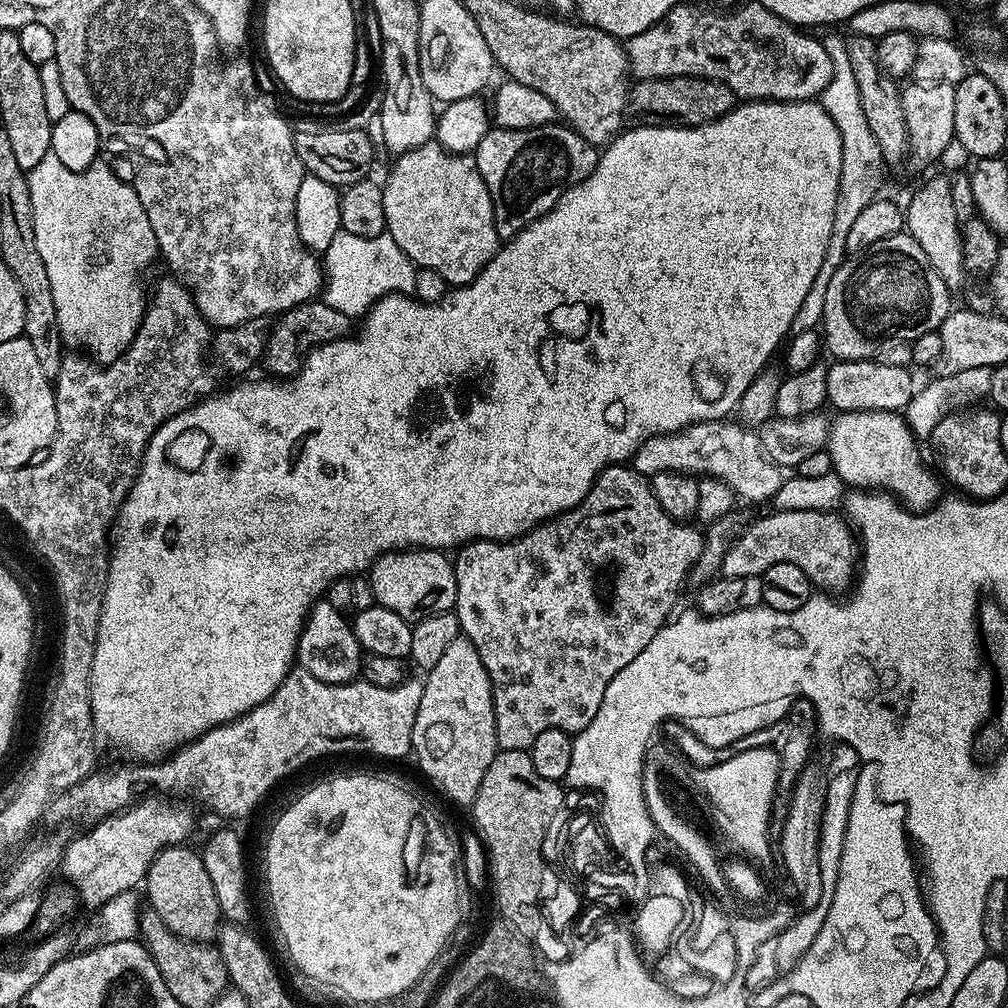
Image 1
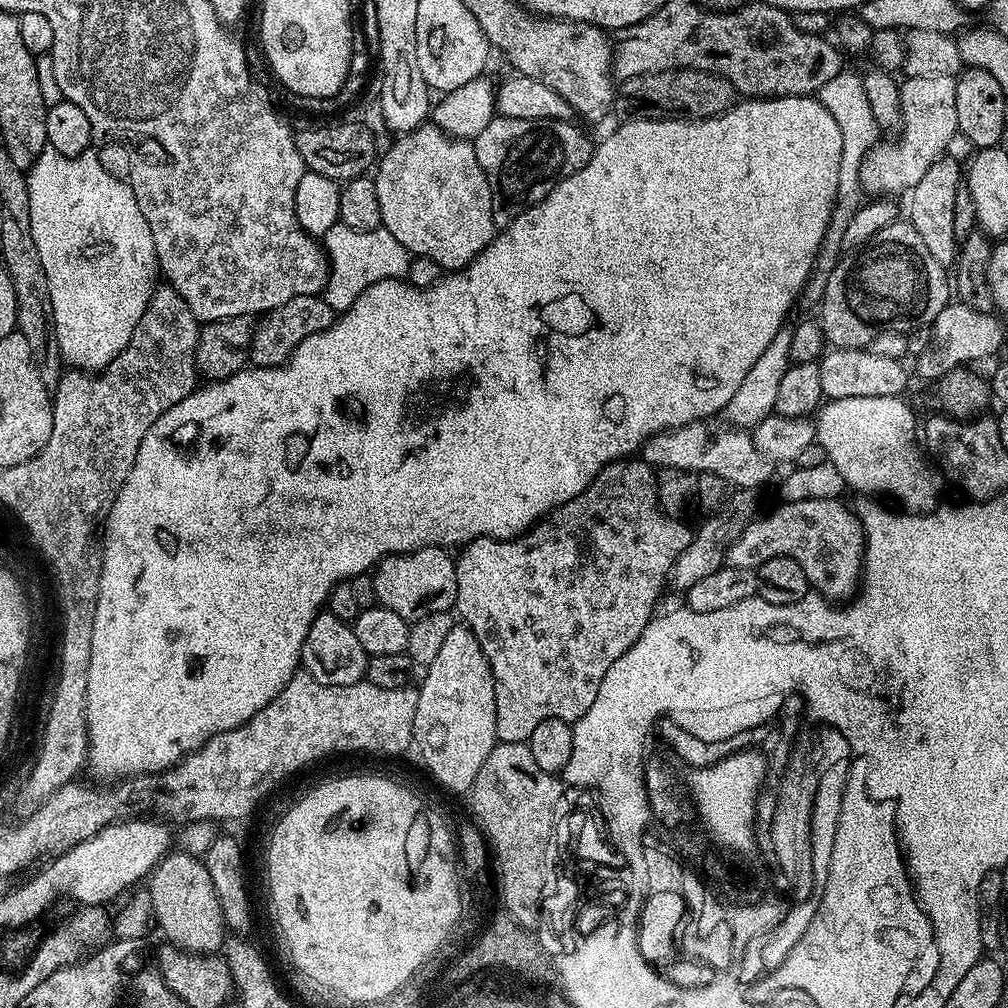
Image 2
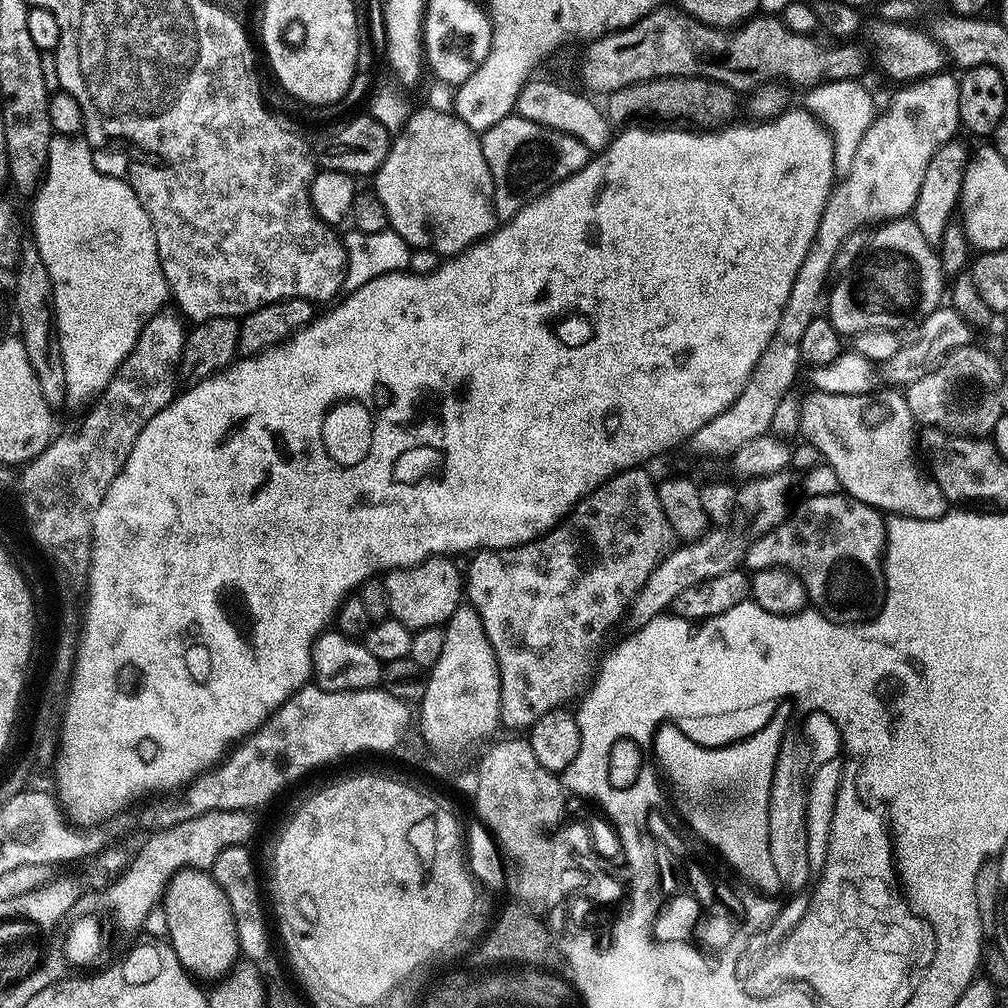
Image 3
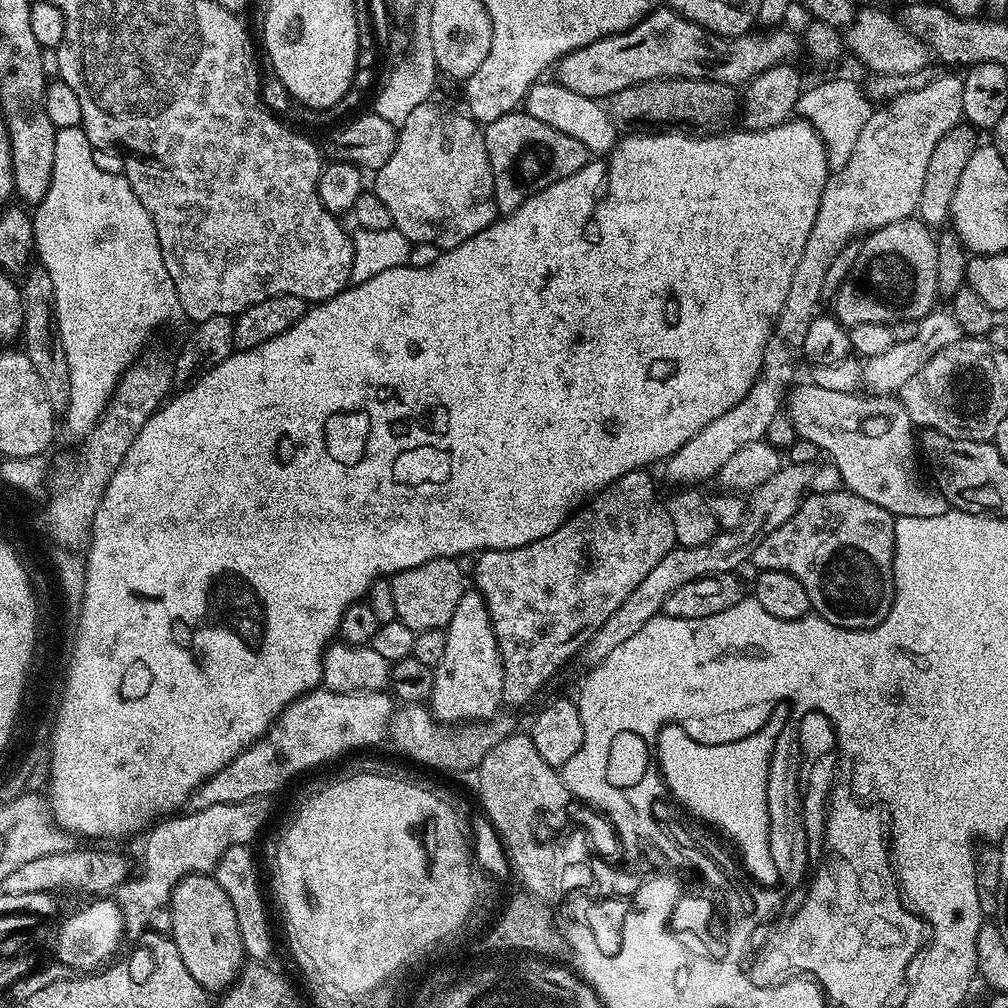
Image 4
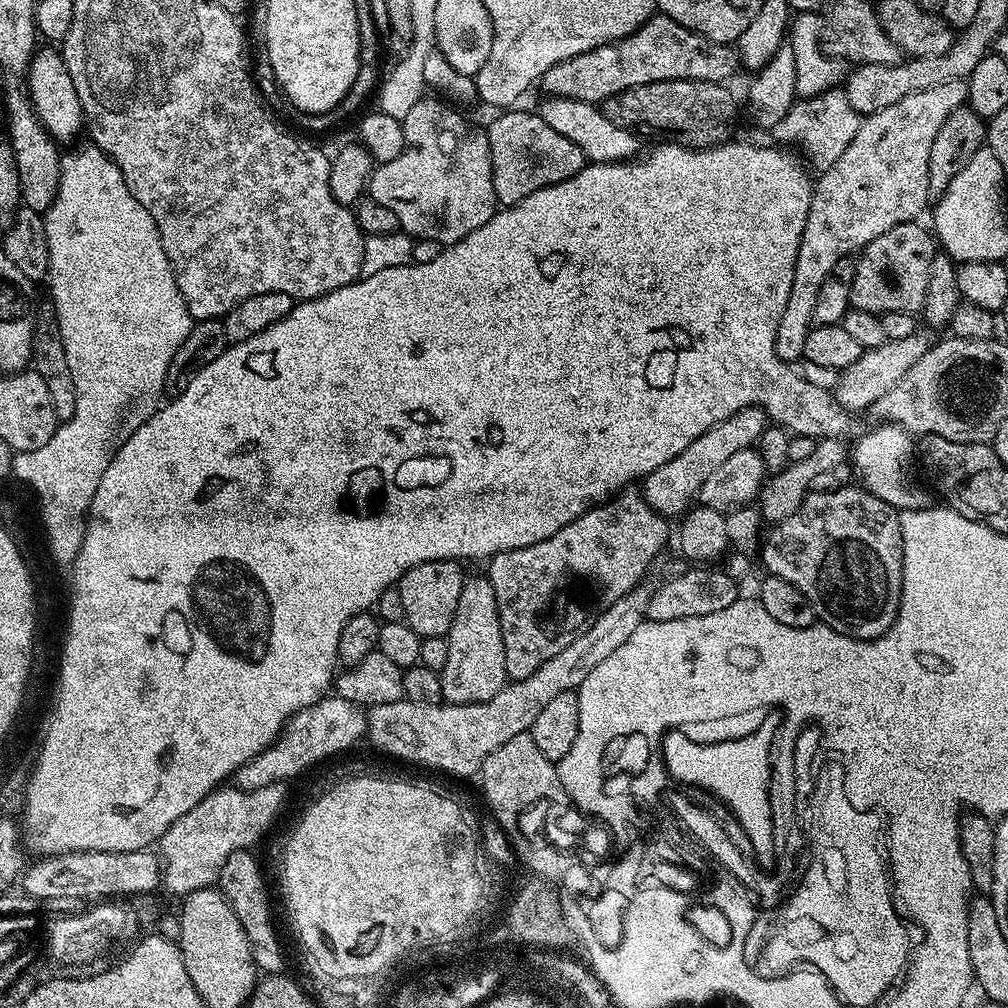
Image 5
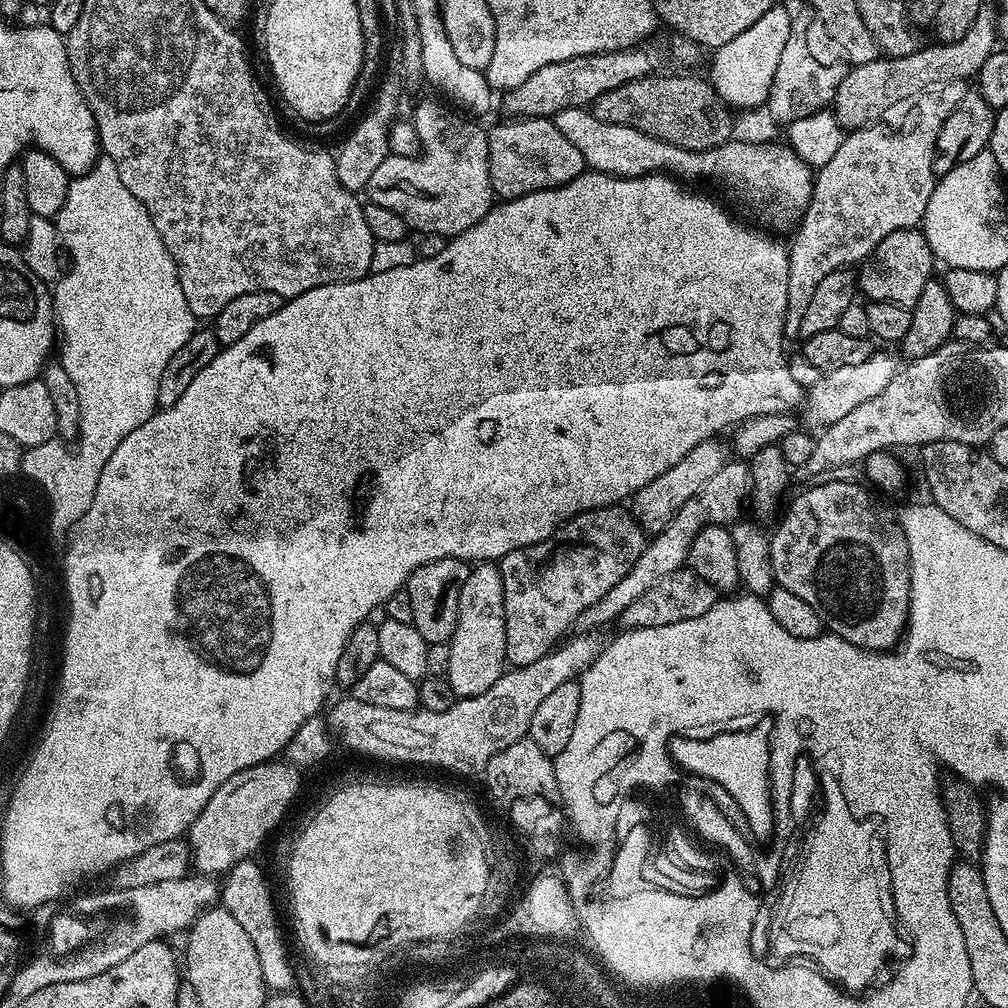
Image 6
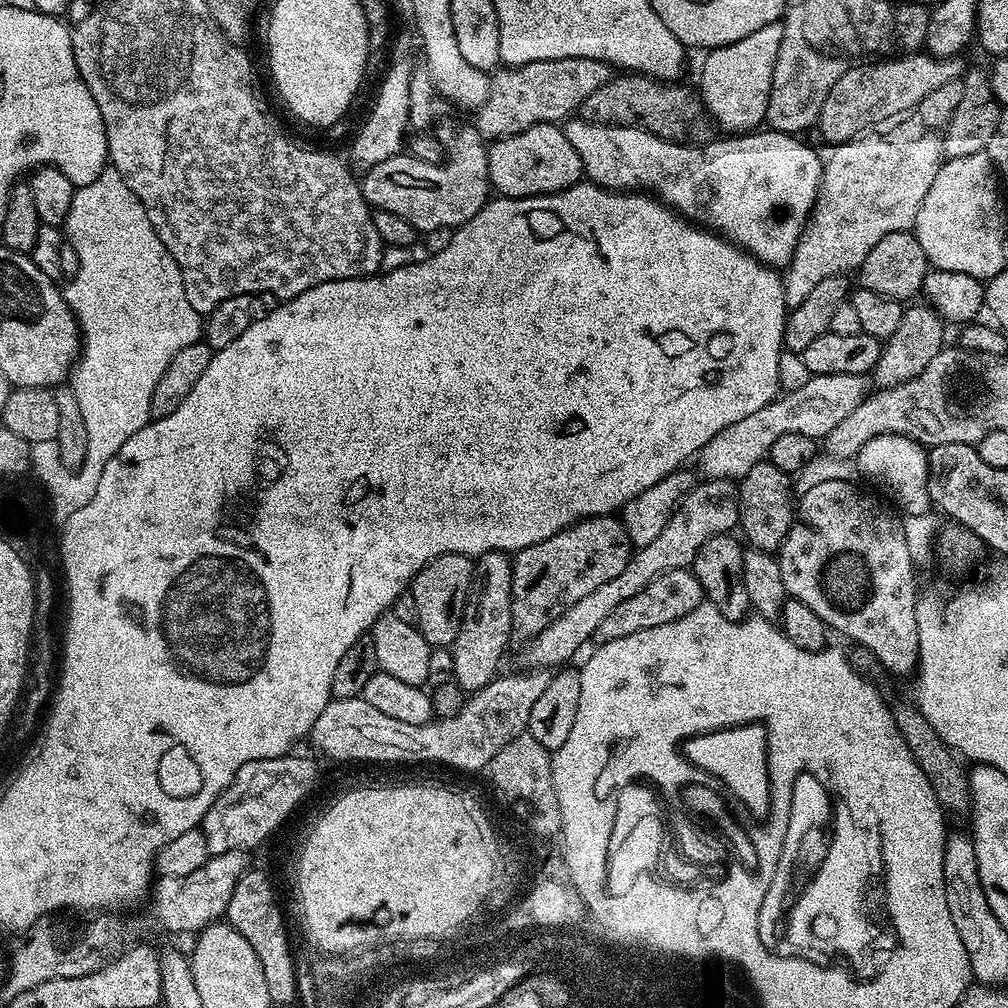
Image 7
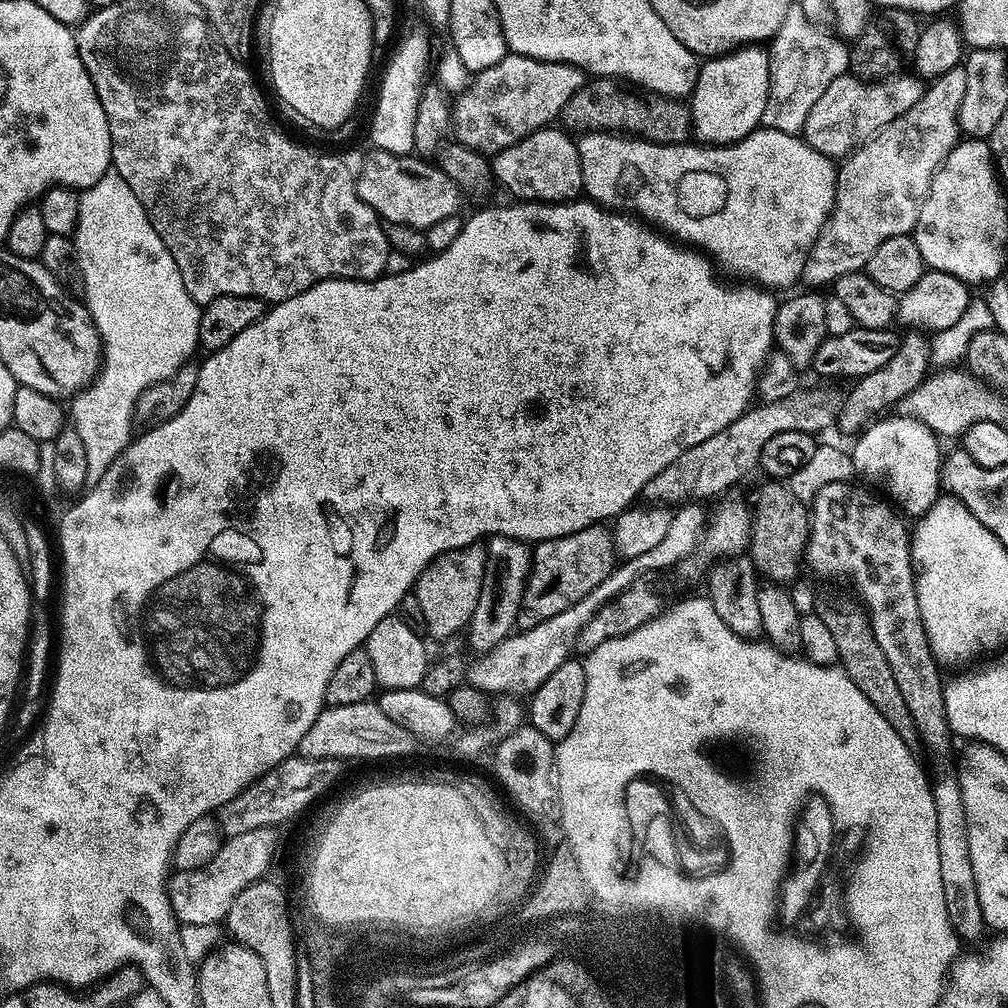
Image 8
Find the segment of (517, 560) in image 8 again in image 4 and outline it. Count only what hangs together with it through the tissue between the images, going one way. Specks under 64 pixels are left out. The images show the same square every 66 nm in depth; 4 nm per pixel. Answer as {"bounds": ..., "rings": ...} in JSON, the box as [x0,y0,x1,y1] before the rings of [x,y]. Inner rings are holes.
{"bounds":[430,591,504,726],"rings":[[[465,591],[444,633],[446,650],[442,653],[442,662],[438,662],[434,669],[434,690],[430,701],[432,715],[444,726],[491,720],[501,711],[500,704],[504,700],[504,671],[490,614],[479,592]]]}

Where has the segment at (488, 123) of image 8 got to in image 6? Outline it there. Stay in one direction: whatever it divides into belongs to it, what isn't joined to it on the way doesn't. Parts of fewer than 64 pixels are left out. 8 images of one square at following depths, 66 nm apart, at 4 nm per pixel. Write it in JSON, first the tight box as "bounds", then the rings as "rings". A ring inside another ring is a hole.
{"bounds":[503,42,664,118],"rings":[[[645,42],[634,48],[623,48],[617,52],[599,52],[566,58],[562,62],[554,62],[550,66],[542,66],[542,70],[534,70],[526,82],[514,86],[503,93],[504,108],[512,118],[542,116],[555,118],[564,108],[583,108],[590,106],[606,90],[615,90],[618,86],[626,86],[626,82],[634,82],[643,76],[650,76],[661,71],[660,63],[664,60],[664,52],[653,42]]]}

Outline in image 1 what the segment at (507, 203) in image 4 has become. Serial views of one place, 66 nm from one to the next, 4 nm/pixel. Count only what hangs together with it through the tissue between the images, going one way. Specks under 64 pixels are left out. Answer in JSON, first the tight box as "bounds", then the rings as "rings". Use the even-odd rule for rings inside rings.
{"bounds":[474,122,598,242],"rings":[[[560,122],[537,128],[489,127],[482,142],[478,142],[474,155],[478,174],[482,174],[482,182],[486,182],[490,190],[496,235],[504,242],[517,236],[526,225],[556,205],[557,193],[548,192],[555,184],[563,185],[567,176],[587,176],[594,170],[598,159],[593,145]]]}

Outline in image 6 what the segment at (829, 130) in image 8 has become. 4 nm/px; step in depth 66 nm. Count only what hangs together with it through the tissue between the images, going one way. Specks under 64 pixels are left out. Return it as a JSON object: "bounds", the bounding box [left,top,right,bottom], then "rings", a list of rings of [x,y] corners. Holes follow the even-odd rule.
{"bounds":[834,2,1000,130],"rings":[[[986,2],[982,10],[978,10],[978,18],[974,18],[974,26],[966,30],[958,42],[922,46],[914,54],[902,57],[877,58],[874,62],[866,62],[849,67],[846,78],[842,78],[842,86],[838,86],[834,101],[834,111],[838,122],[846,130],[867,128],[881,119],[883,112],[896,108],[900,103],[911,102],[928,88],[955,80],[971,81],[982,70],[982,62],[997,51],[998,33],[996,23],[1000,13],[997,5]]]}

